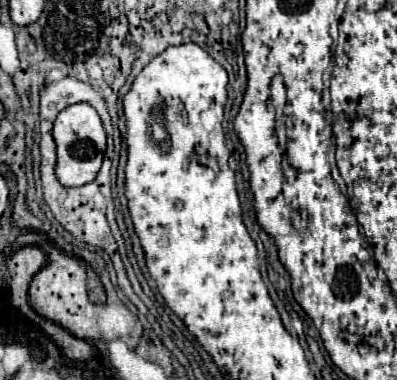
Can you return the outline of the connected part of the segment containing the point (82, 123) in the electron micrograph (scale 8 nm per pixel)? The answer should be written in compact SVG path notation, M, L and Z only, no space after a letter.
M74 103L62 109L54 121L52 137L56 143L56 177L64 187L80 187L90 183L102 165L106 149L106 133L98 113L88 103Z

